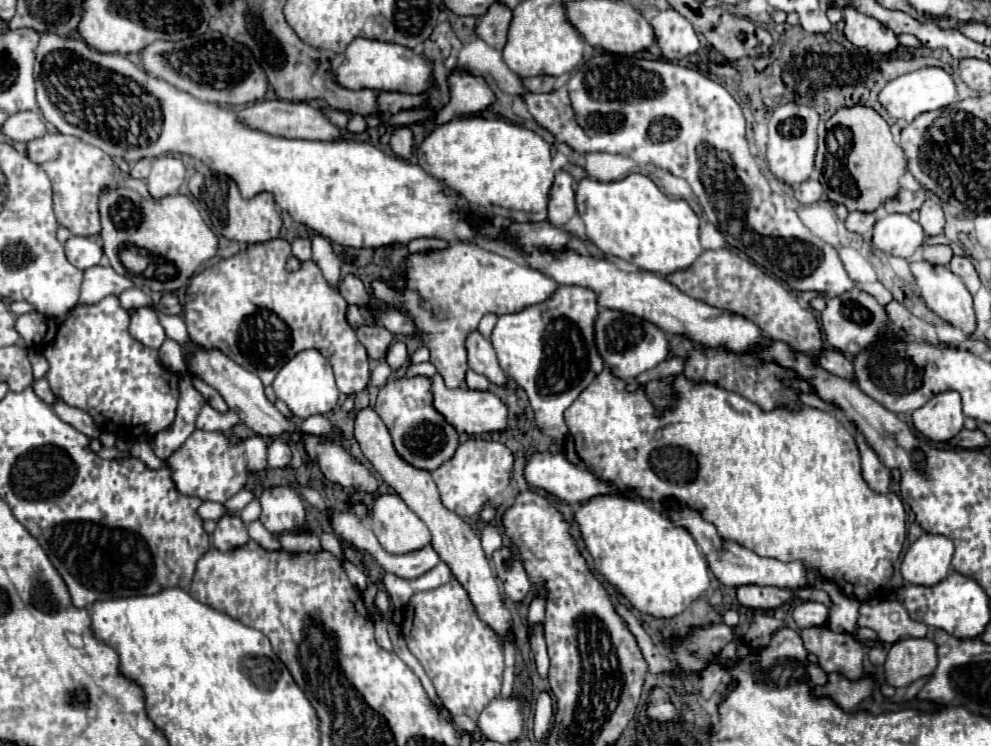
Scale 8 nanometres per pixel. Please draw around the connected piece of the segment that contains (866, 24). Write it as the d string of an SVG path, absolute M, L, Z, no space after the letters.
M844 8L844 24L846 38L854 46L870 50L870 54L888 54L898 46L898 38L888 26L856 8Z

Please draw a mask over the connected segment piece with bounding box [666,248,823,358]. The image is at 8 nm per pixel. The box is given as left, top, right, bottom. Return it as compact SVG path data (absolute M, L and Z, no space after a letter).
M726 248L704 250L690 268L672 272L666 276L666 280L674 286L684 286L684 292L696 300L704 300L710 306L750 318L764 330L768 338L788 342L798 352L806 352L808 356L816 358L822 350L823 334L820 334L814 314L802 308L782 284L764 274L754 262L730 254Z

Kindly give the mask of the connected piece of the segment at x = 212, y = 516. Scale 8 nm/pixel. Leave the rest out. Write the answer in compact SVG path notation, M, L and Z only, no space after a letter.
M210 500L202 502L200 508L198 508L196 512L198 512L198 516L200 516L202 520L218 520L218 518L222 518L224 514L228 514L228 512L224 510L222 504L218 504L218 502L210 502Z

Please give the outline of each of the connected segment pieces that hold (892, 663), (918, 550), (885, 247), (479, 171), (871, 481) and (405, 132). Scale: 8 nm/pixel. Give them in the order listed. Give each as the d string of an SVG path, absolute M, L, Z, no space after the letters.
M904 638L890 646L884 664L886 682L894 688L908 686L914 680L934 672L938 664L936 644L928 638Z
M924 532L906 552L900 574L908 584L934 586L950 572L954 544L940 534Z
M888 214L878 218L874 226L872 244L892 256L910 258L920 246L924 246L924 228L908 214Z
M462 116L438 126L416 150L418 166L442 178L454 192L482 212L494 214L506 222L540 222L548 218L550 188L554 184L550 146L532 130L508 122L503 118L486 119L482 116Z
M856 434L856 442L858 442L858 450L862 456L862 476L868 482L868 486L874 492L886 494L888 486L890 486L890 470L882 464L882 460L874 454L874 450L870 450L870 446L866 446L864 438L860 434Z
M408 126L396 128L390 136L390 148L392 152L402 158L402 160L410 160L414 156L414 136L412 130Z

